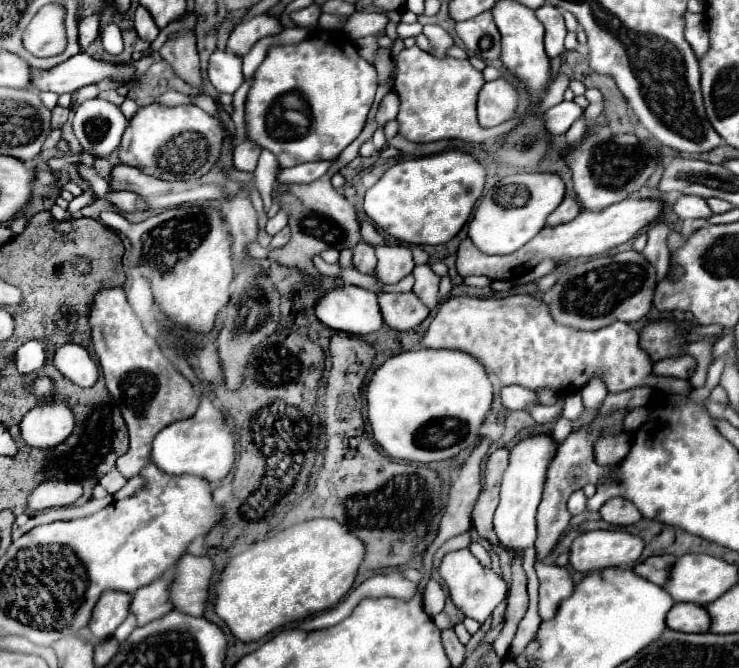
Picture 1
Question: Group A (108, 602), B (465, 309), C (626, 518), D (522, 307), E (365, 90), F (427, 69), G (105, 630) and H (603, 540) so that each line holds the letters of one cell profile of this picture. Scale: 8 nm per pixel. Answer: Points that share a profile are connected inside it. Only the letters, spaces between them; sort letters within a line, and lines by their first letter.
A G
B D
C
E
F
H

